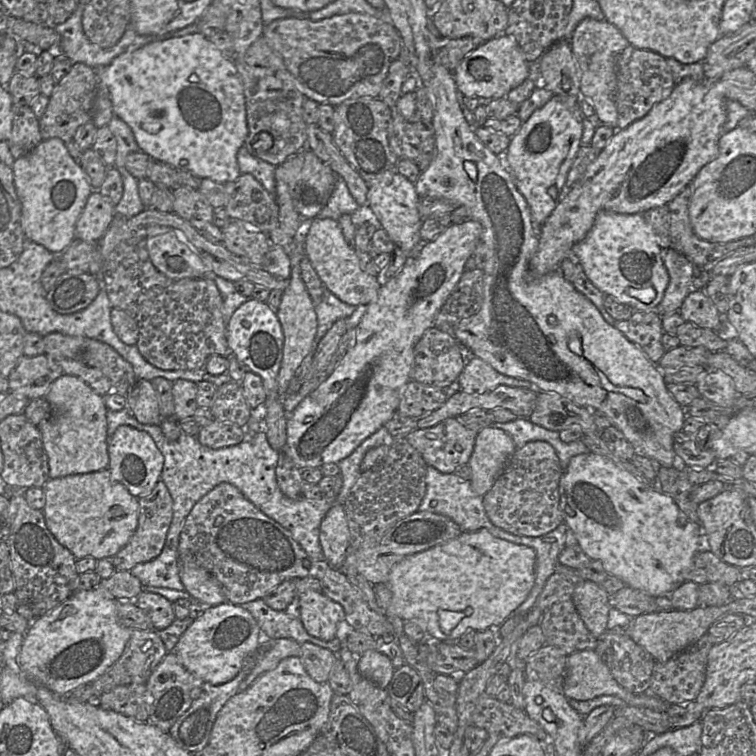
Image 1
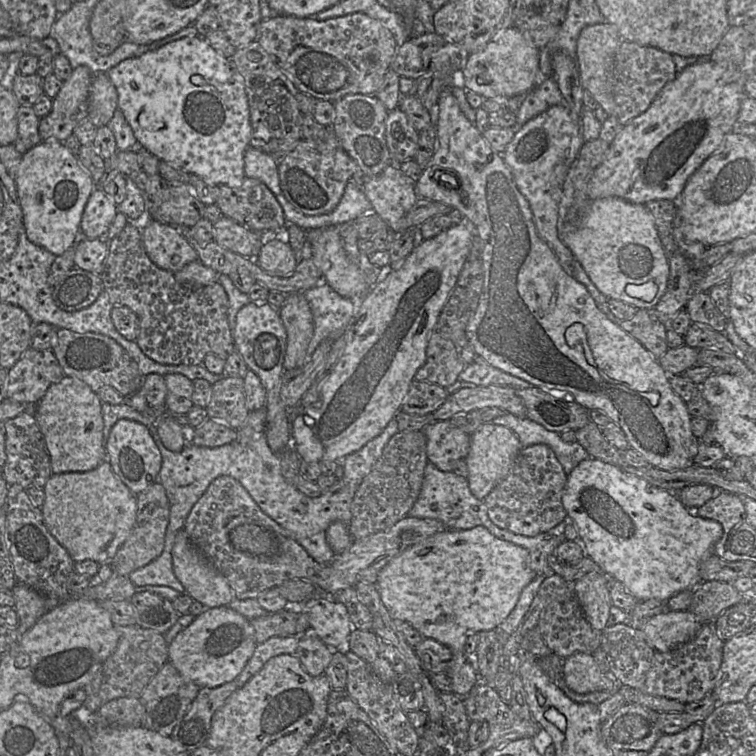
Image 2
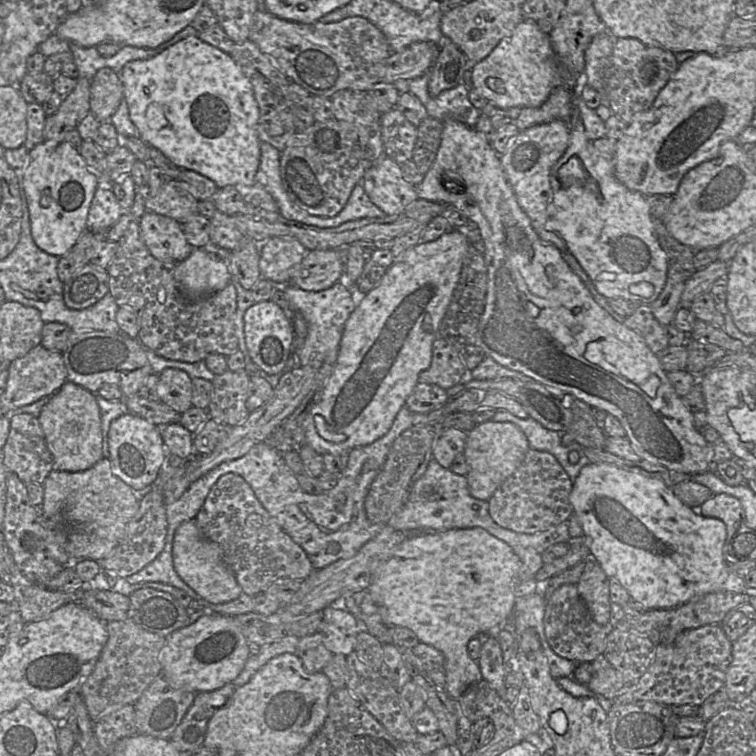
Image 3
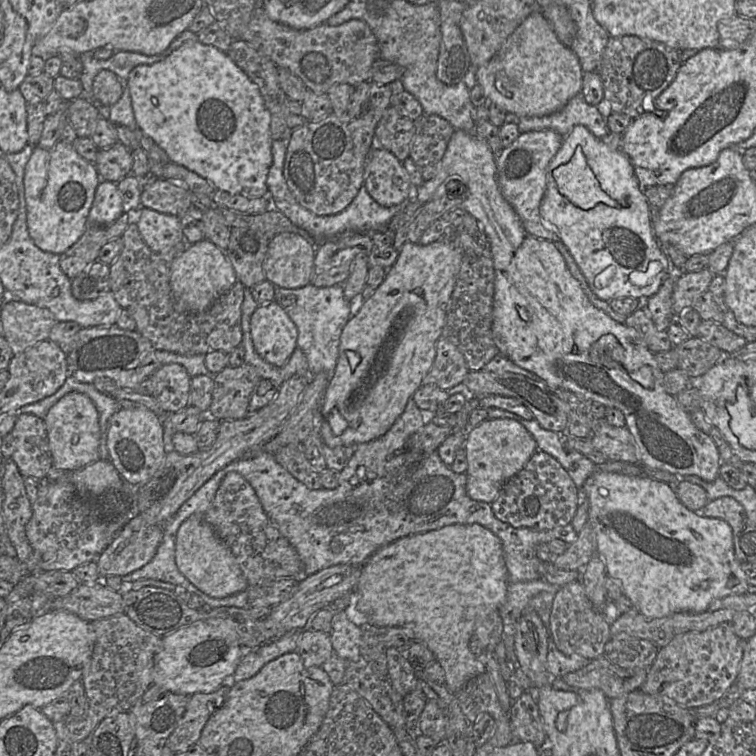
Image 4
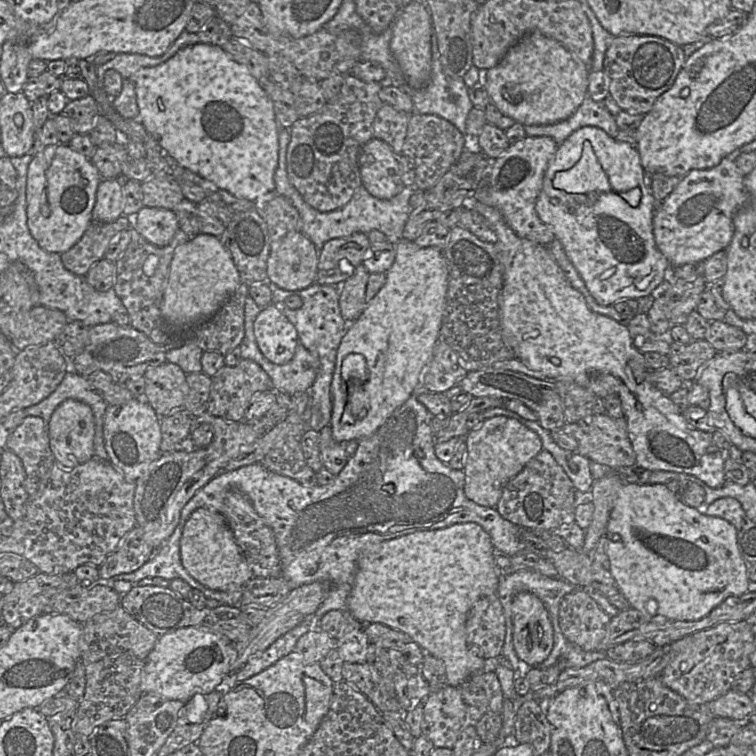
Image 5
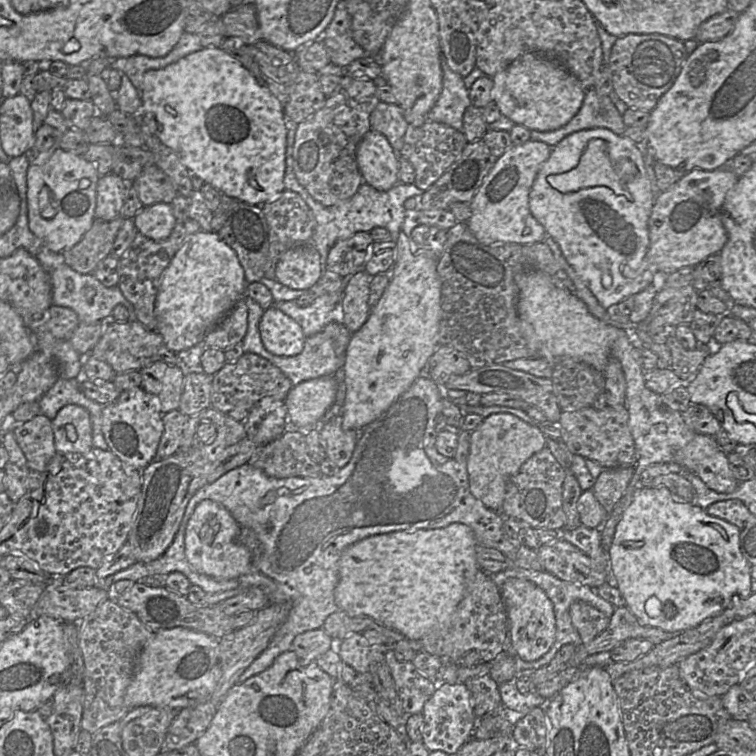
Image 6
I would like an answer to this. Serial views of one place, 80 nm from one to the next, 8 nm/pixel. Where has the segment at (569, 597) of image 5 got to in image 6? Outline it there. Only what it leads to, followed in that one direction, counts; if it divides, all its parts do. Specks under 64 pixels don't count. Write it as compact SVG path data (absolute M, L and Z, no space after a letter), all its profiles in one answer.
M576 601L569 608L571 621L578 631L582 643L588 644L603 633L610 624L610 618L594 606Z

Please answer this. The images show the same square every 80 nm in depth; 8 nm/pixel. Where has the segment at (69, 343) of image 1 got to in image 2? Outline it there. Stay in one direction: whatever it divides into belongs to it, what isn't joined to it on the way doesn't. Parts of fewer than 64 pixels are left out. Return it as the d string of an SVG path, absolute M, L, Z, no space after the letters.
M58 329L52 352L59 361L64 375L79 378L96 393L104 386L110 386L122 396L129 397L142 387L145 377L140 373L137 363L121 345L108 336Z

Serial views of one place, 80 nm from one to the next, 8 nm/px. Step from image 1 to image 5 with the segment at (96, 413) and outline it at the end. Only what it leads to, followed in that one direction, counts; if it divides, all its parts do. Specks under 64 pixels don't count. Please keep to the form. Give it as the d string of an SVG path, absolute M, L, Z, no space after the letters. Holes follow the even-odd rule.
M67 399L54 410L47 425L50 447L62 470L71 470L94 457L95 421L89 405L79 400ZM70 454L75 456L74 461L69 459Z

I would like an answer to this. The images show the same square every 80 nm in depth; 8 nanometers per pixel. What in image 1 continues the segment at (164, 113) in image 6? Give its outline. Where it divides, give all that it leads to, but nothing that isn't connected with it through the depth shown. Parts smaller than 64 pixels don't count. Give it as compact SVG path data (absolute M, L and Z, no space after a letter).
M201 33L130 46L112 62L96 70L98 82L108 88L113 113L133 131L139 150L151 159L200 179L225 184L239 178L238 150L248 134L246 101L241 77L233 60L227 59Z

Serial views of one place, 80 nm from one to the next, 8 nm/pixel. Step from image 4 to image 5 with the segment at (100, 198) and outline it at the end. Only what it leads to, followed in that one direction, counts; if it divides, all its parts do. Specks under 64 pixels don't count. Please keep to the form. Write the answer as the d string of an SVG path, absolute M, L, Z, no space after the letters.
M122 178L102 179L97 187L91 222L113 222L122 215Z

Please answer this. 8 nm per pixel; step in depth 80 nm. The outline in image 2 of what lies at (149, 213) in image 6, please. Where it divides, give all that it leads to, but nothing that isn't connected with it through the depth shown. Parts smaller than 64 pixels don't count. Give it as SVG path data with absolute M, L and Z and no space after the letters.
M147 214L140 221L140 228L146 253L157 267L176 273L188 263L198 260L197 252L176 226L151 219Z

